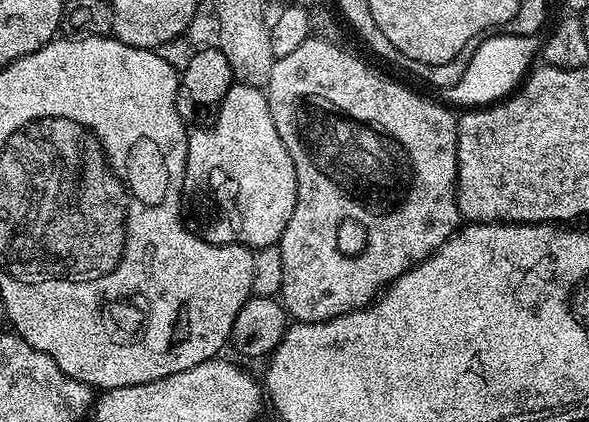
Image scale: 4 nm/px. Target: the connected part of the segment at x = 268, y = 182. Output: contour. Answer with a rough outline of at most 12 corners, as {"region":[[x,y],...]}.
{"region":[[235,82],[216,105],[209,243],[280,245],[295,210],[291,154],[268,95]]}

